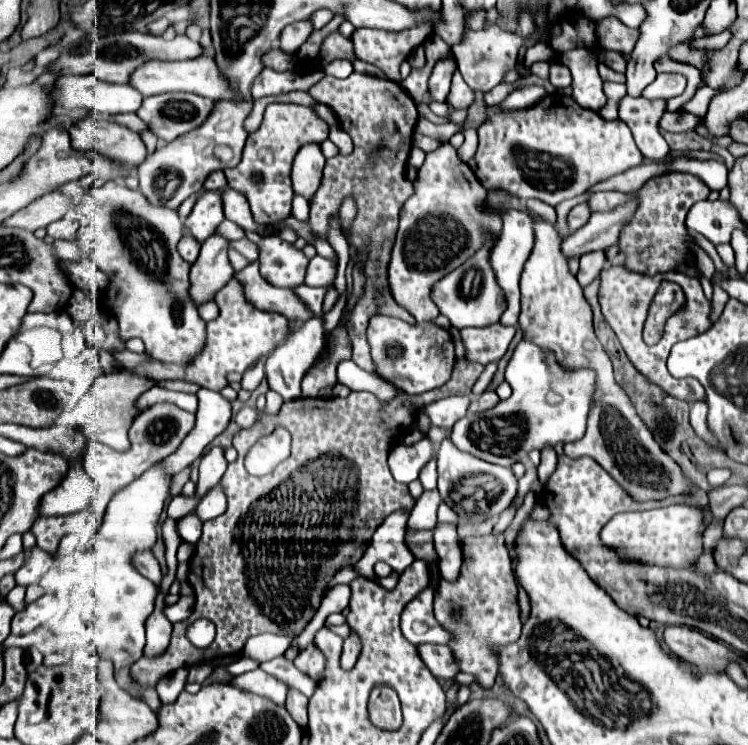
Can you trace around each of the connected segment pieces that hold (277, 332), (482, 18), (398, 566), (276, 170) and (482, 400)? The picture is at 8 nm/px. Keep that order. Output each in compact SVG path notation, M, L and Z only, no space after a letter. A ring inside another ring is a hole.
M232 278L218 294L216 304L220 308L220 316L212 322L208 322L208 342L202 354L192 362L192 366L182 368L176 364L164 364L164 362L152 362L144 368L138 368L138 374L144 374L152 380L188 380L196 382L198 386L206 386L210 390L222 390L228 386L226 376L230 372L244 372L250 368L258 358L268 356L276 346L280 346L286 336L290 322L276 312L262 312L244 298L244 288Z
M480 10L480 12L468 12L468 16L464 18L464 26L470 30L480 30L484 28L488 22L488 12Z
M394 512L384 520L384 524L374 532L364 556L356 564L356 572L360 576L372 578L376 562L390 564L398 574L414 562L414 554L404 544L406 522L408 512Z
M268 104L264 112L262 126L248 136L242 162L236 168L224 170L228 186L236 192L242 192L250 204L254 222L260 226L276 226L291 215L294 191L291 183L291 169L296 152L304 144L320 144L328 138L330 126L316 116L310 106L300 104ZM258 174L260 180L252 180Z
M486 390L484 394L480 394L478 398L474 398L472 400L472 404L470 404L470 412L484 412L484 410L490 410L492 406L496 406L500 402L500 398L498 398L498 394L494 392L494 390Z

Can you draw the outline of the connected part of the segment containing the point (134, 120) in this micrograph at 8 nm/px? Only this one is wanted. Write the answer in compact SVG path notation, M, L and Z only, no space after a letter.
M118 114L118 116L114 116L112 120L120 120L120 122L126 124L130 130L136 130L136 132L148 130L148 126L144 126L144 122L142 122L136 114Z

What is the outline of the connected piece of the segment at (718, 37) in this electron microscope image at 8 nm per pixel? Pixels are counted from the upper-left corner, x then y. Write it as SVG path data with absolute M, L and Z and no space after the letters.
M728 30L720 34L716 34L710 37L704 37L701 39L696 39L692 41L691 45L693 48L710 48L710 49L720 49L723 48L731 39L732 35Z

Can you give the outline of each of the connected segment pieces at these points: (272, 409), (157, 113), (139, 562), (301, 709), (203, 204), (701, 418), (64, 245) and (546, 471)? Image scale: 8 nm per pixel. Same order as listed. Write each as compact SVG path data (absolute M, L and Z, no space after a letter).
M268 390L266 392L266 408L262 410L262 412L268 412L268 414L276 414L278 410L280 410L280 406L282 406L282 398L280 398L280 394L276 394L274 390Z
M170 92L144 98L140 110L136 112L150 130L166 140L172 142L184 132L202 126L204 118L212 112L214 100L188 94L188 92Z
M140 550L140 554L132 554L132 562L136 562L136 570L140 570L140 574L144 574L154 584L160 584L162 572L152 550Z
M290 687L286 698L286 709L290 712L290 716L296 720L296 724L300 728L306 728L308 724L308 712L306 712L306 696L302 696L294 687Z
M206 192L194 204L194 208L192 208L192 212L184 224L198 242L204 242L206 238L210 238L214 234L216 226L222 220L224 220L222 196L216 192Z
M694 402L690 408L690 424L694 432L704 440L712 444L712 434L708 434L708 404L706 402Z
M56 240L54 242L54 248L56 248L56 254L60 260L66 260L66 262L76 262L80 260L80 250L74 242L68 242L68 240Z
M544 446L544 450L540 450L540 464L538 464L538 478L542 482L546 482L550 478L550 474L556 468L556 452L552 446Z

